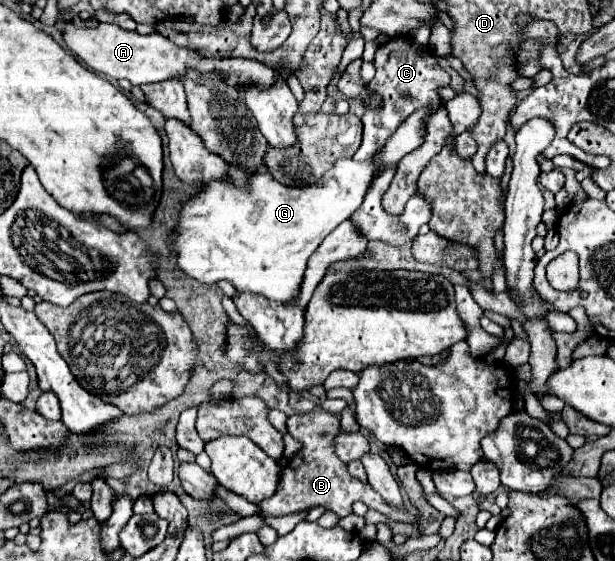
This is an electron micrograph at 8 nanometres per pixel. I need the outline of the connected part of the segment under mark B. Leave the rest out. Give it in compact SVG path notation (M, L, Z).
M313 410L307 414L289 416L287 432L297 442L301 442L301 448L295 452L289 466L283 468L275 494L259 504L259 516L261 518L287 516L287 514L295 514L295 512L301 512L301 510L307 510L313 506L323 506L325 510L331 510L339 516L349 516L351 504L355 500L361 500L369 508L389 516L391 520L411 522L411 514L407 514L405 510L395 510L393 506L387 506L383 502L383 498L369 484L363 484L349 476L347 466L333 452L333 438L335 438L337 430L339 430L339 416L325 412L325 410Z

